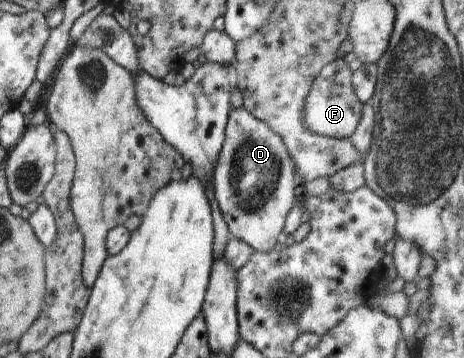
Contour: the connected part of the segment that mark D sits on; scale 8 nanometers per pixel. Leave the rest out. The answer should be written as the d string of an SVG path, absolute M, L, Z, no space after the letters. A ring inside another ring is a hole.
M243 107L233 108L229 113L224 143L212 174L213 193L217 205L221 208L223 219L229 226L230 236L247 243L257 253L271 252L271 249L274 249L284 238L283 227L287 215L291 212L297 193L301 189L299 181L295 163L289 156L281 137L271 131L267 123L256 119Z

